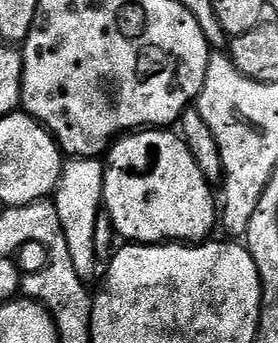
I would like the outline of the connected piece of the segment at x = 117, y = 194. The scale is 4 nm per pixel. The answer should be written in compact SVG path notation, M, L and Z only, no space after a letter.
M142 129L126 133L107 152L103 211L114 232L130 244L206 242L219 223L219 203L213 200L213 191L176 130Z

